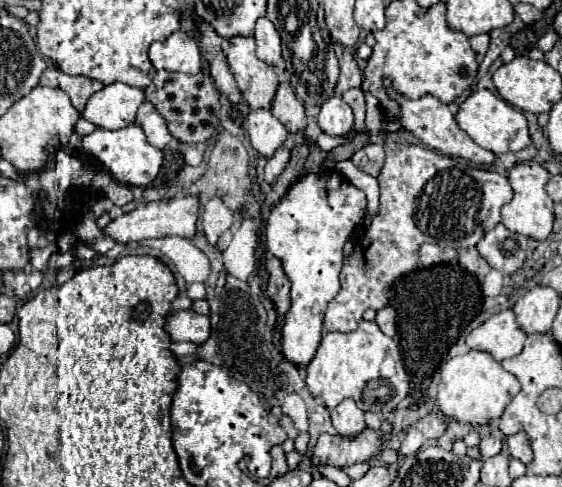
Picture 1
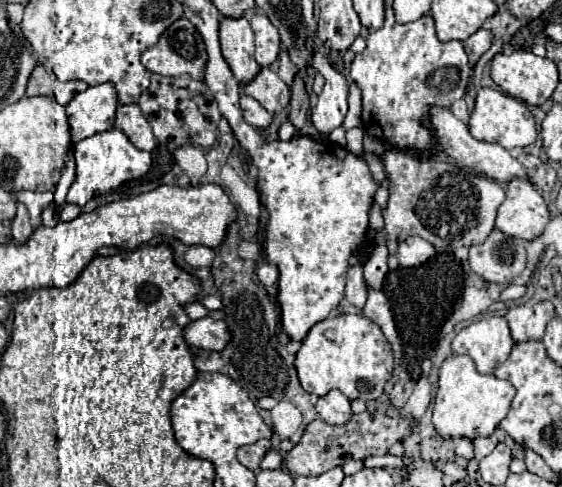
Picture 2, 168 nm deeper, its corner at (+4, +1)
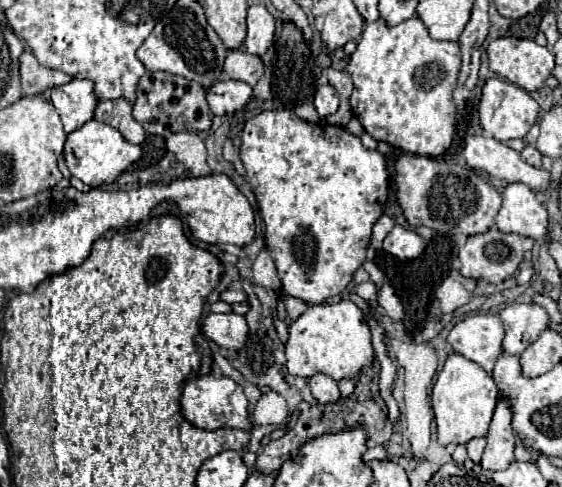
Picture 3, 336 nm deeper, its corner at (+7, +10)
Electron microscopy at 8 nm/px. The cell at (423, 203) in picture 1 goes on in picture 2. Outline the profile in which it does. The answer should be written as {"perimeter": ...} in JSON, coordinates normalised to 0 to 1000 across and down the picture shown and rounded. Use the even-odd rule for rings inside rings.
{"perimeter":[[[712,306],[683,310],[683,339],[694,359],[694,409],[680,437],[694,524],[705,524],[708,491],[722,483],[747,483],[786,515],[794,507],[854,503],[875,478],[883,433],[897,413],[890,376],[868,363],[840,363],[804,335],[751,326]]]}

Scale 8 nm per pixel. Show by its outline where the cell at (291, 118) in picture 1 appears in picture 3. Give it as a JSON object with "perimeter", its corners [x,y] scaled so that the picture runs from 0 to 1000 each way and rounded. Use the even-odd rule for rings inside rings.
{"perimeter":[[[425,99],[404,111],[397,144],[411,164],[429,164],[440,168],[443,177],[457,177],[457,168],[472,152],[472,131],[461,115],[447,115]]]}

